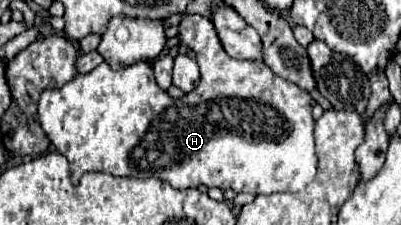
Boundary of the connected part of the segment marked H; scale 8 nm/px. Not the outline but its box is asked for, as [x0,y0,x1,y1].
[38,16,318,196]

